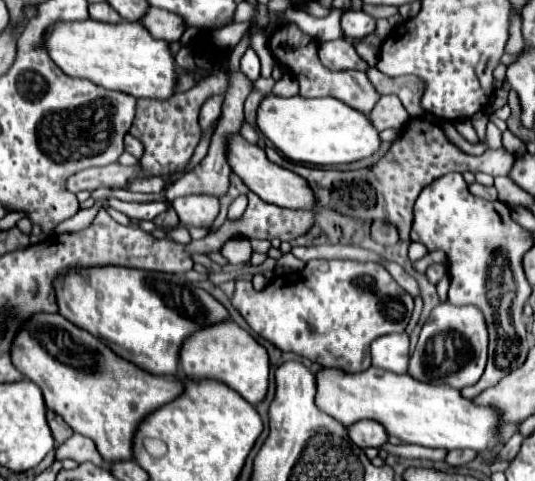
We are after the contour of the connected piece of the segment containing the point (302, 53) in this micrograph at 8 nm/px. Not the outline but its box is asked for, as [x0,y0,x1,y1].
[268,23,380,115]

